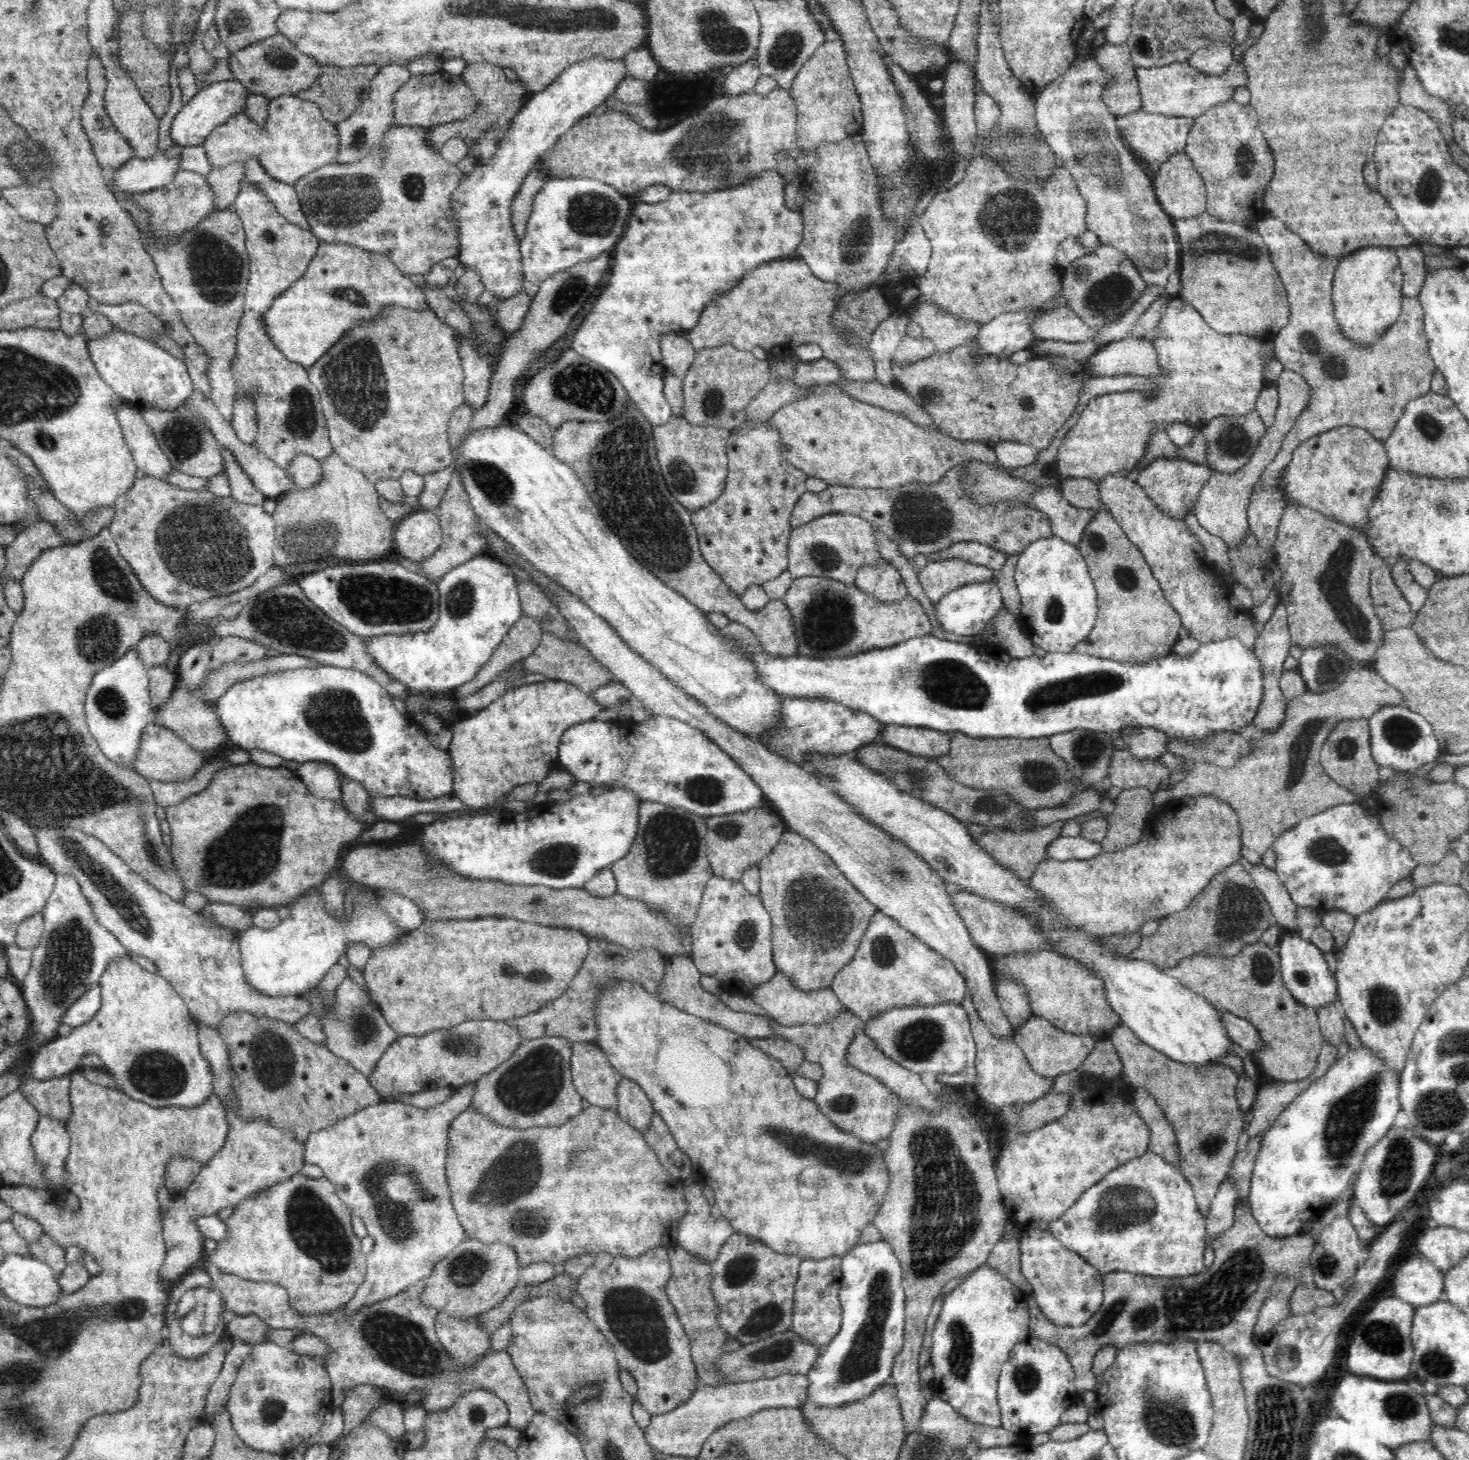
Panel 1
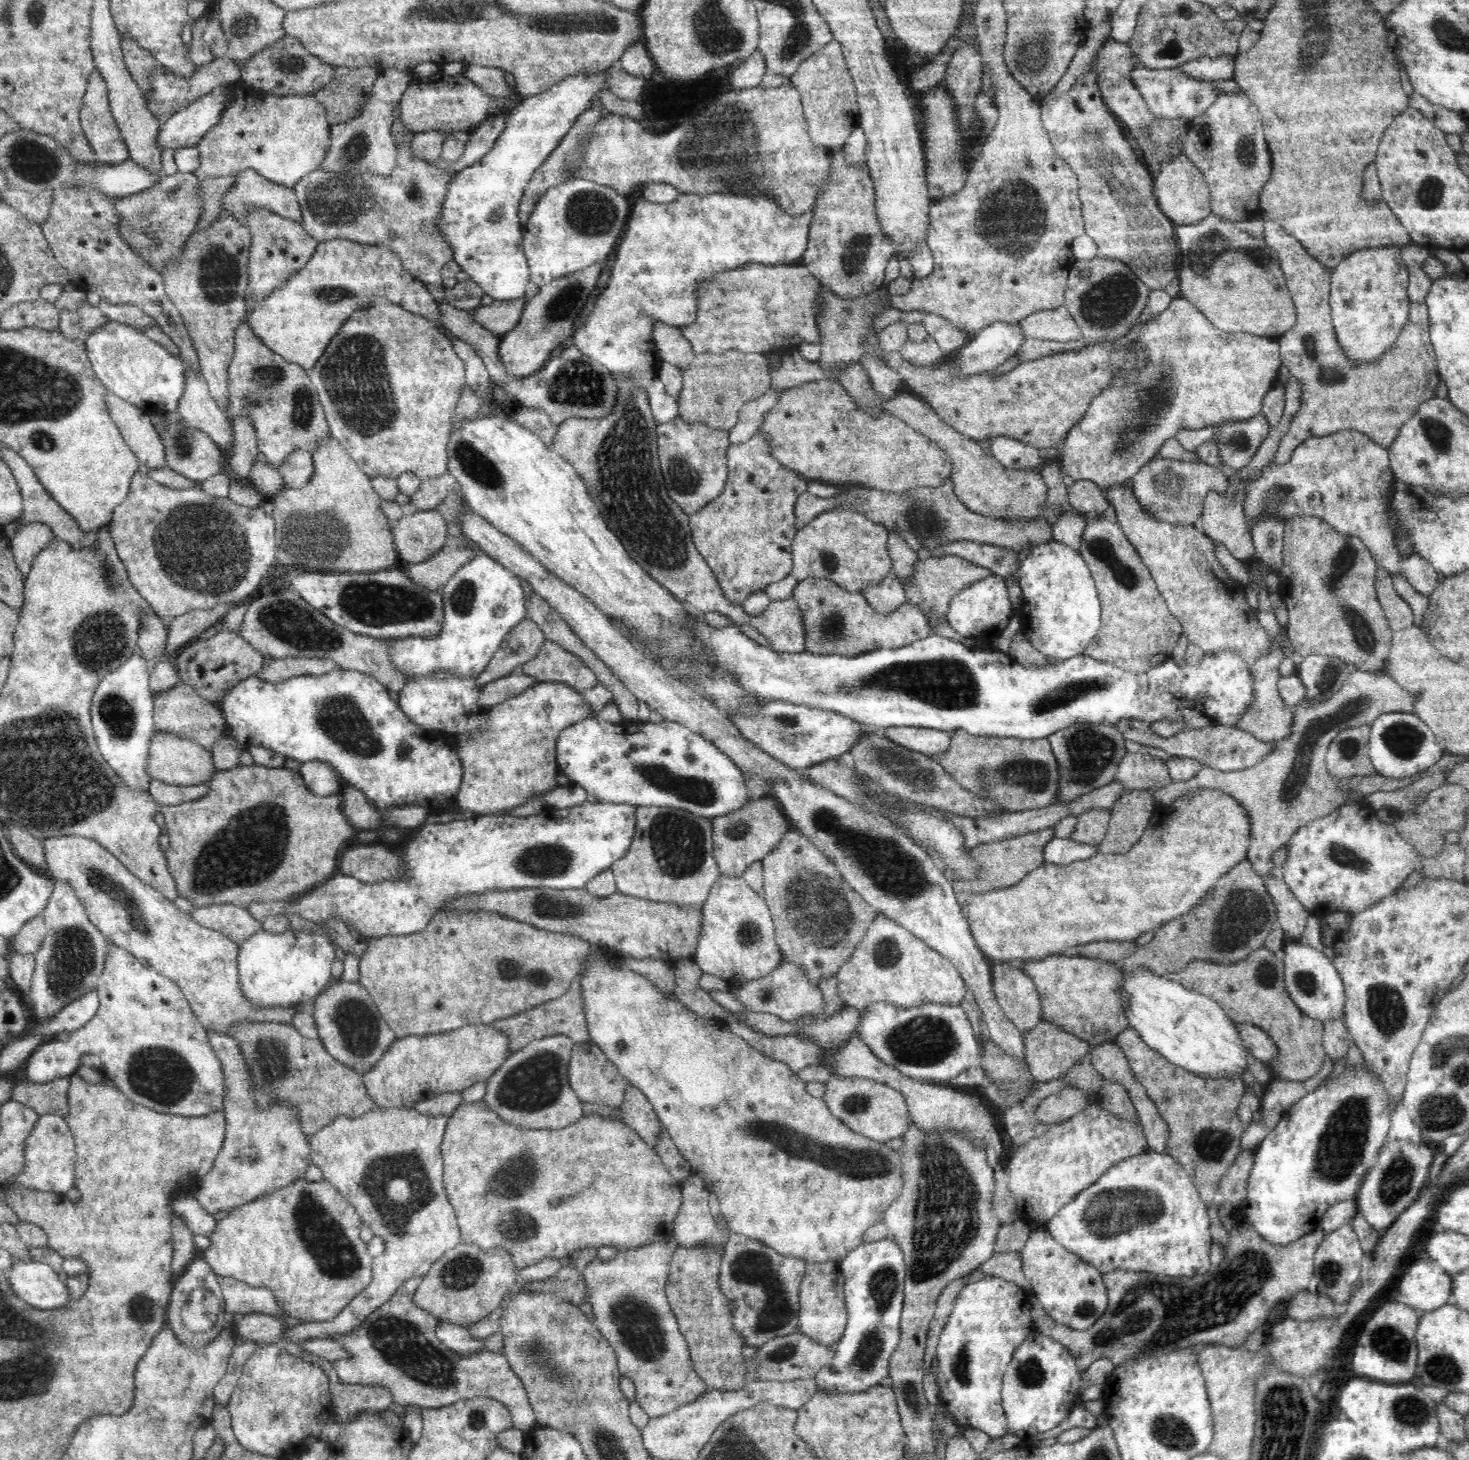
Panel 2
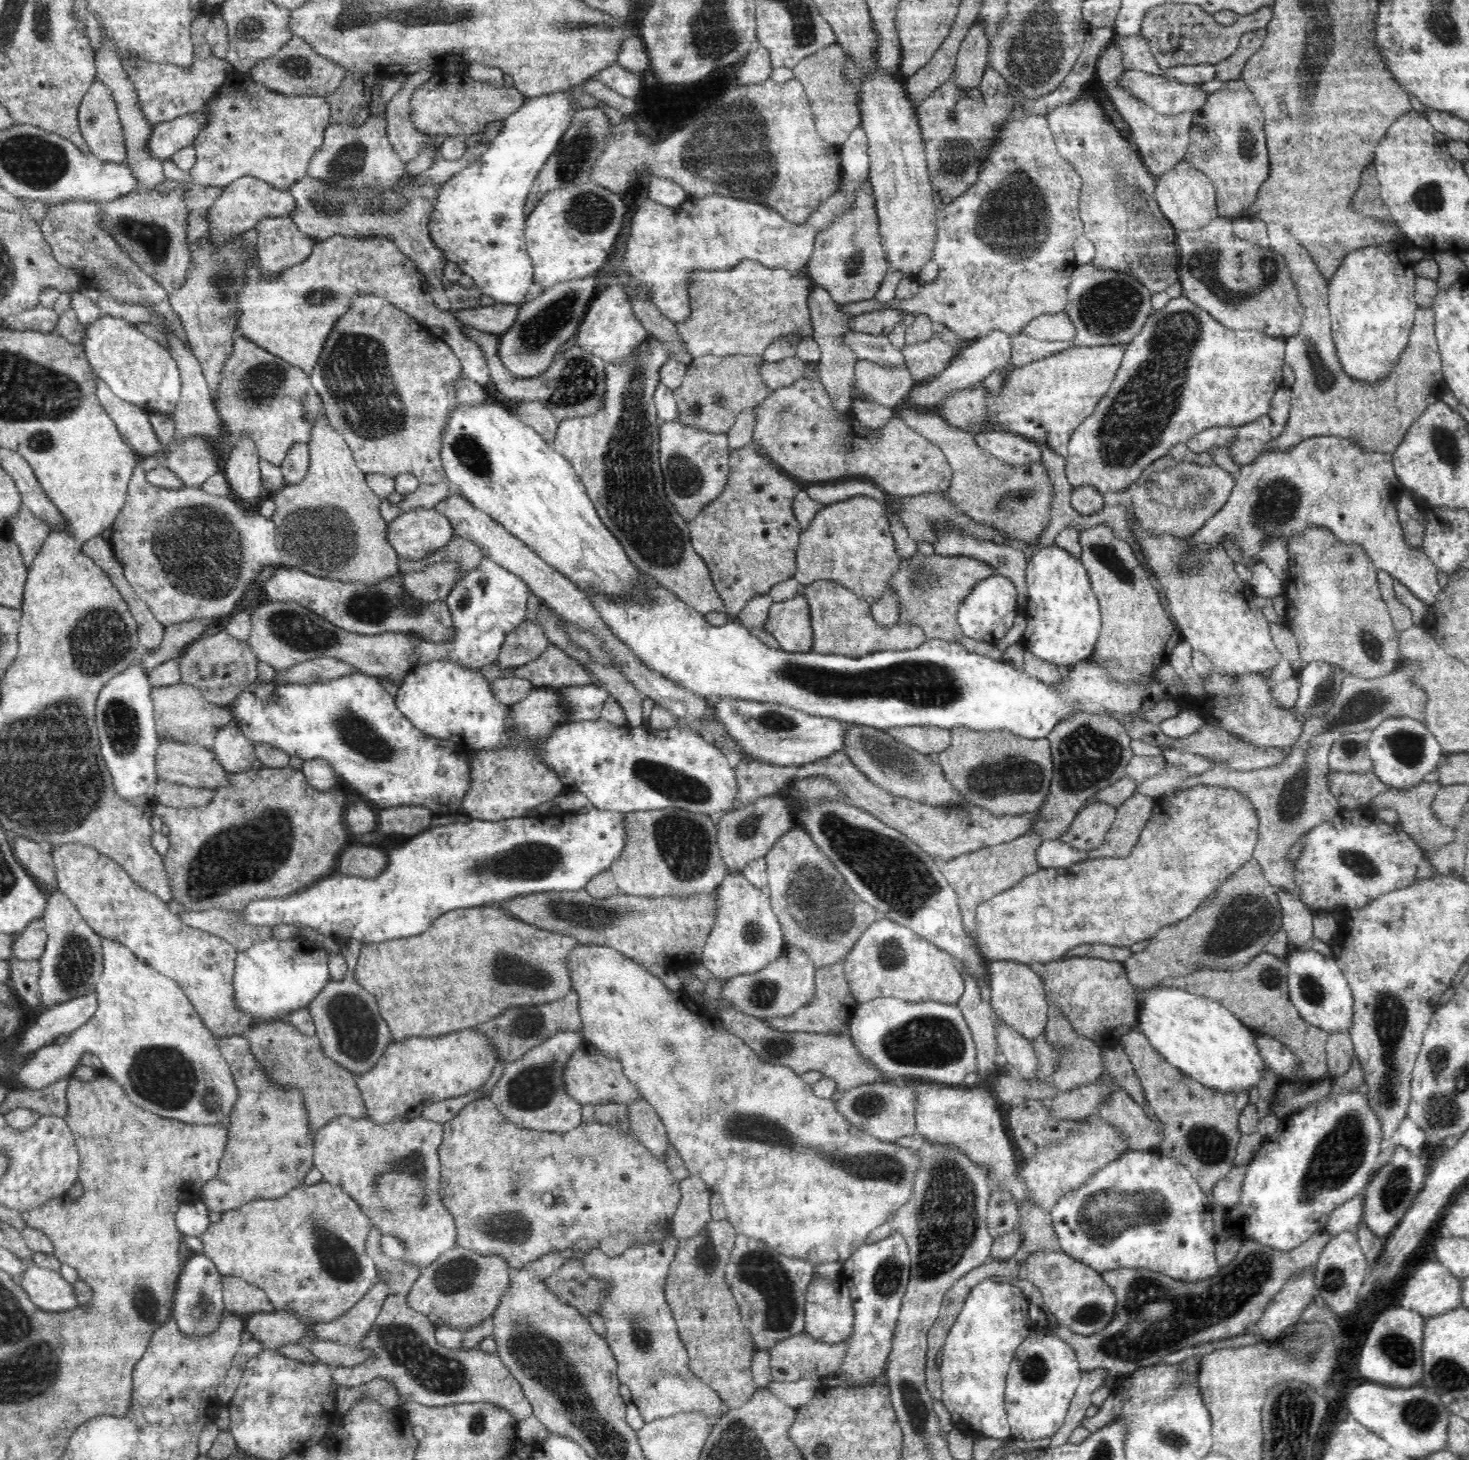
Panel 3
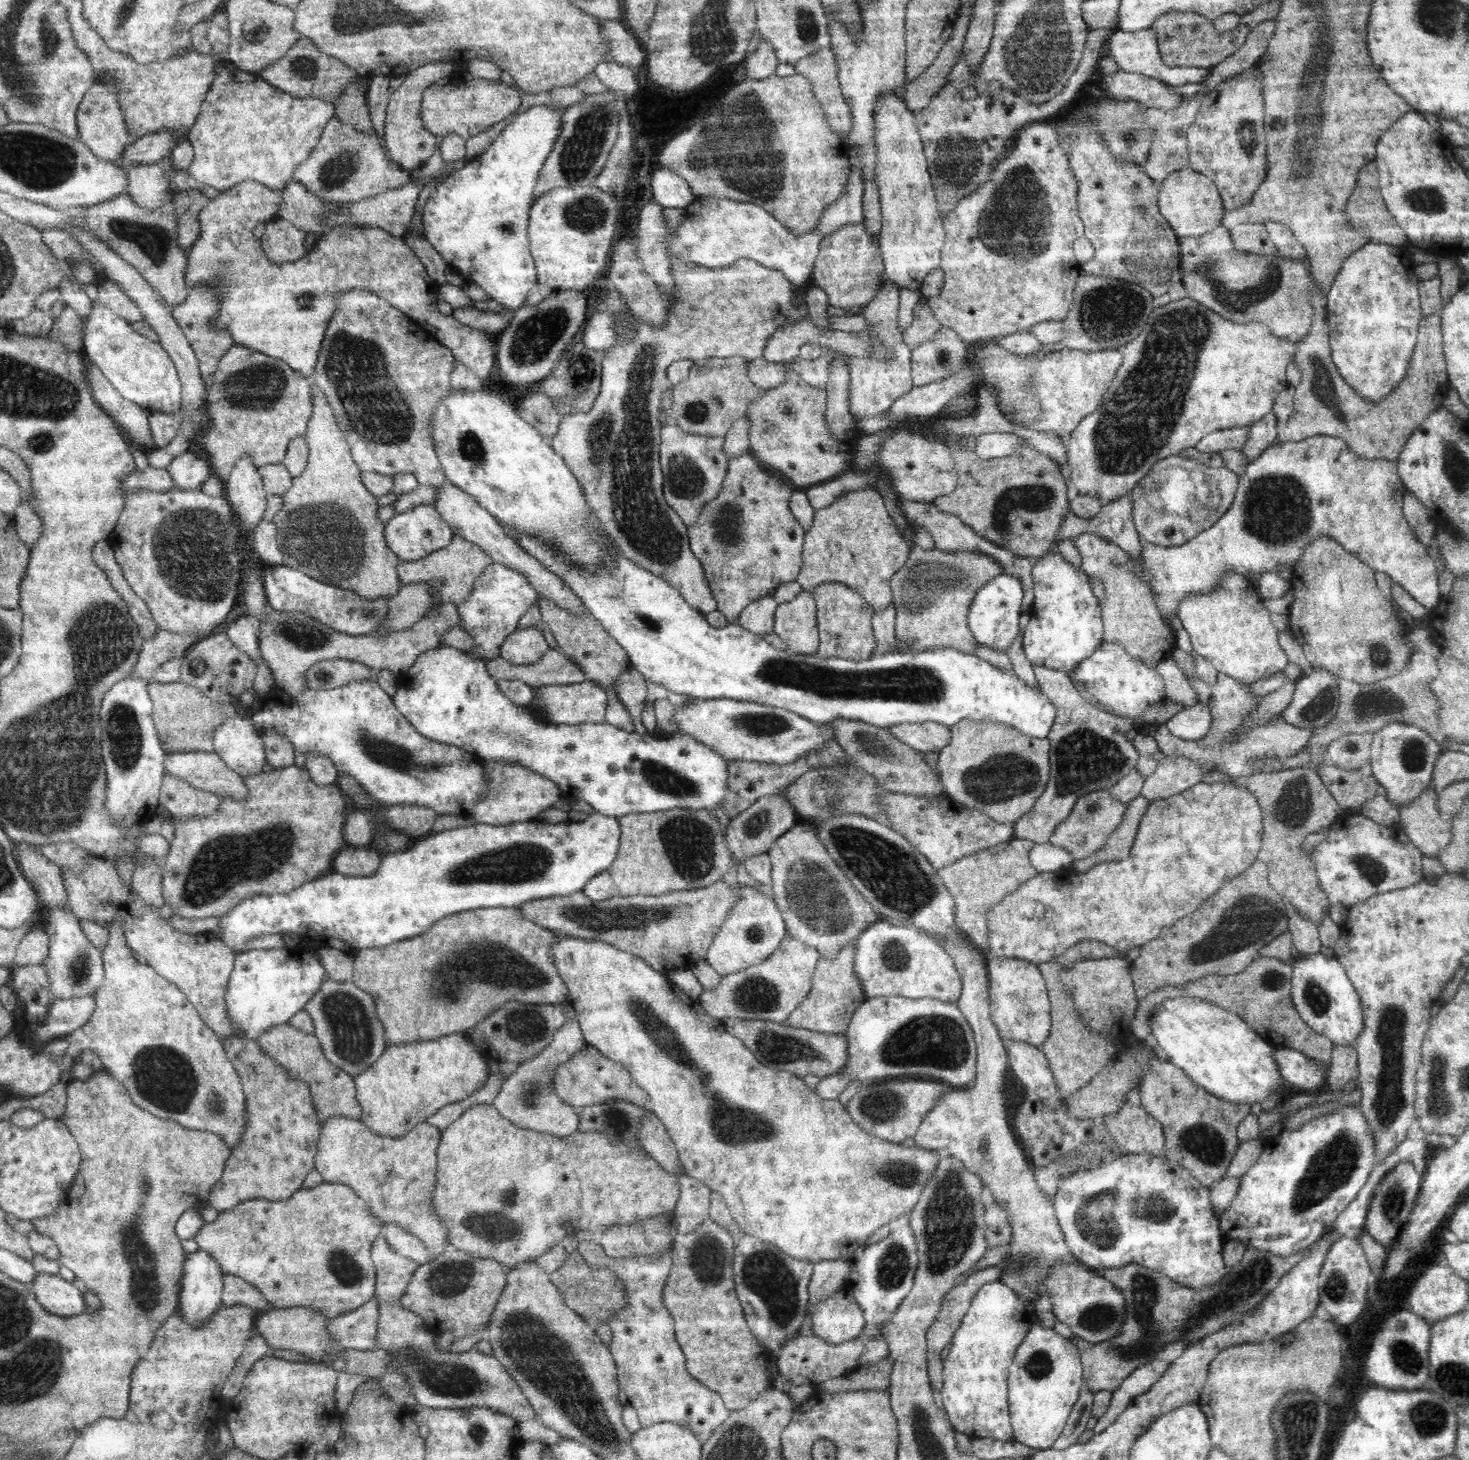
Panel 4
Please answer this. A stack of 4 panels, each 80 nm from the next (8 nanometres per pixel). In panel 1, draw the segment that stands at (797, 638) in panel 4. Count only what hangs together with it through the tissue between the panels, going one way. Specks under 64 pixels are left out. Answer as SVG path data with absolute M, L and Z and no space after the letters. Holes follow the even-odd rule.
M630 400L626 412L608 422L566 421L555 431L553 446L550 451L559 461L565 462L574 469L574 473L585 484L592 500L600 508L606 524L615 532L628 549L628 552L642 565L655 574L664 584L673 588L678 594L688 599L700 611L726 614L731 622L738 622L752 631L760 640L760 650L774 657L797 655L799 645L793 617L782 600L770 600L762 610L747 610L741 597L734 594L724 584L721 576L705 561L699 549L698 535L693 525L690 511L682 508L671 495L654 444L652 424L642 415L638 406Z

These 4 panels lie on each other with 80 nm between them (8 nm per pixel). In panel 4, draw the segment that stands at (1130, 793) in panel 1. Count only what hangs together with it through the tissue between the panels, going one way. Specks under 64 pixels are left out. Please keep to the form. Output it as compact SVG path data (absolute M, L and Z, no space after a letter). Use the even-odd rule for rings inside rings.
M1141 795L1129 802L1122 822L1110 834L1106 844L1100 850L1096 850L1094 854L1090 854L1088 858L1072 861L1070 868L1076 873L1088 872L1090 868L1094 868L1102 862L1118 862L1118 860L1128 858L1149 801L1144 795Z

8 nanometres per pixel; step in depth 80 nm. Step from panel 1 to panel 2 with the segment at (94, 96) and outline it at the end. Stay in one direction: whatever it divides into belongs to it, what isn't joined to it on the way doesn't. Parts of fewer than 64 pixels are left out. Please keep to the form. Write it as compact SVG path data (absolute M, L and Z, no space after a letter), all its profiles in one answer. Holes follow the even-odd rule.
M97 68L92 70L92 74L90 74L90 78L88 78L87 89L79 115L84 135L86 135L86 139L88 139L92 151L99 163L120 164L130 159L130 154L128 153L125 141L114 120L112 109L110 109L107 84L99 75Z

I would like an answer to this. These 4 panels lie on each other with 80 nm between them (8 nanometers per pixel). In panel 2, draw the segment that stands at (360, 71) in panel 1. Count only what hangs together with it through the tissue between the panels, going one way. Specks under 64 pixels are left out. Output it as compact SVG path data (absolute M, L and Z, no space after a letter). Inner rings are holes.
M370 66L334 68L334 80L312 94L324 105L331 125L350 122L361 114L370 101L372 86L380 71L381 68Z

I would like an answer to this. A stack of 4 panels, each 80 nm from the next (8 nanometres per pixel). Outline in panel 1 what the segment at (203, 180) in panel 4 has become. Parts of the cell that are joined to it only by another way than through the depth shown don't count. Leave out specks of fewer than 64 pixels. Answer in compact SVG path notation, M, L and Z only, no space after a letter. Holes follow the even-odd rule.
M282 95L270 99L267 121L263 127L256 125L246 112L229 118L217 126L201 145L208 153L212 169L222 169L233 163L256 159L272 178L288 185L328 164L336 164L340 152L340 136L336 124L323 117L322 109L314 102L298 95Z

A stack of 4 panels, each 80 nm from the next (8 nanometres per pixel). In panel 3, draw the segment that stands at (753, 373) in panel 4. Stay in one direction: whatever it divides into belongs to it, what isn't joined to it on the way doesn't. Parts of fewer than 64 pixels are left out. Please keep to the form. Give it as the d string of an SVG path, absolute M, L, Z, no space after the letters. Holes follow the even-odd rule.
M792 356L780 362L764 361L758 371L764 379L764 384L772 392L783 386L790 386L798 379L804 379L807 375L805 374L807 364L808 362L804 362L801 358Z

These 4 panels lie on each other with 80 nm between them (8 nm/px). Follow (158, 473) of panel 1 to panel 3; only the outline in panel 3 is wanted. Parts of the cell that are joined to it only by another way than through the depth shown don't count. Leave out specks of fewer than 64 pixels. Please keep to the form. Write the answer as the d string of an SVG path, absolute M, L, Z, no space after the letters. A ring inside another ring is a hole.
M100 377L95 381L99 403L116 423L124 442L127 442L140 458L159 455L165 445L158 440L149 415L142 408L117 397Z

